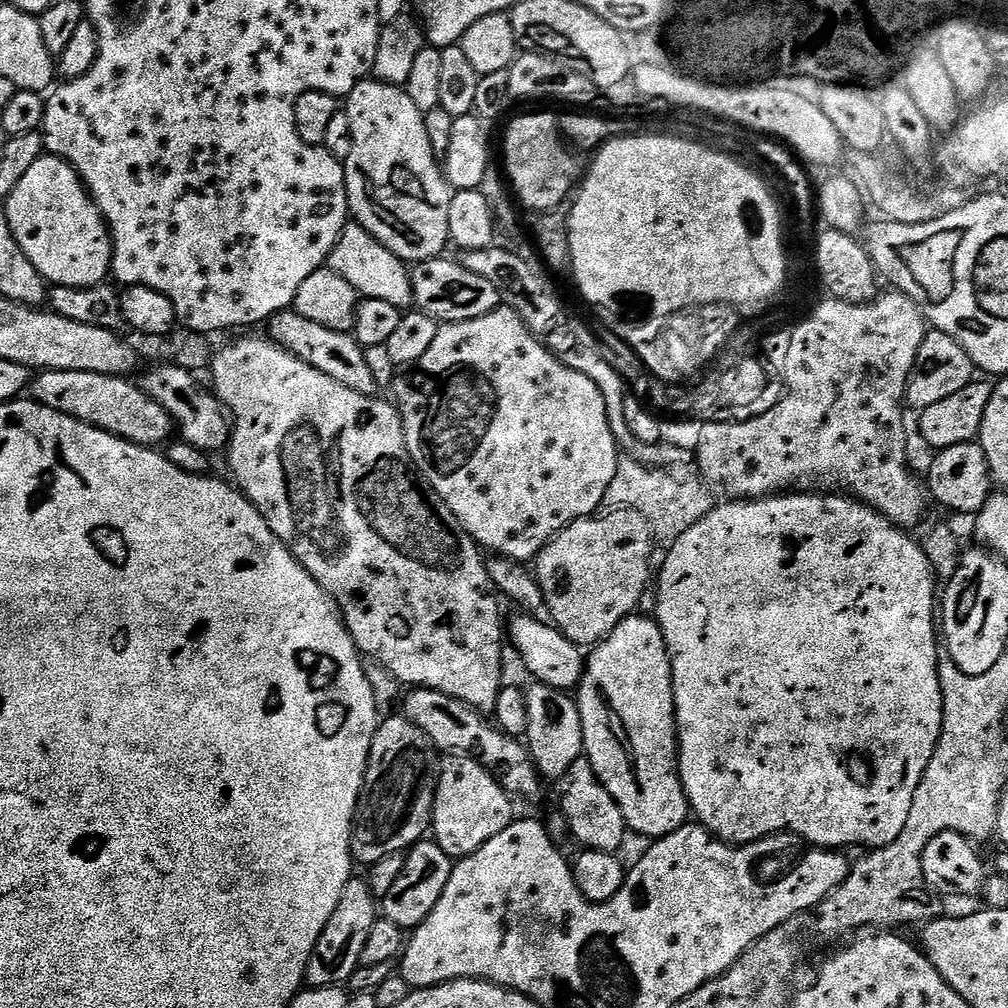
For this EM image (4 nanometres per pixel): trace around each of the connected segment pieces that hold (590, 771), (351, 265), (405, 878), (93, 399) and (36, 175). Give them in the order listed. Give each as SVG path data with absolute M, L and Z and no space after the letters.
M582 758L566 770L564 776L559 777L560 784L560 808L568 819L568 828L578 843L584 844L585 849L593 848L599 852L619 853L624 844L624 832L626 825L624 815L614 802L614 798L602 786L602 782L594 774L594 766L590 766L587 758Z
M350 222L344 227L332 251L330 267L346 278L361 297L382 298L382 302L390 302L390 306L398 306L402 310L413 307L409 265L399 260L385 244L379 244L361 224Z
M435 839L419 840L413 848L409 848L404 856L402 874L394 878L394 886L390 886L390 894L382 897L383 919L394 922L394 926L405 930L418 927L438 906L438 898L442 898L442 890L446 890L446 882L450 882L450 874L454 860L444 853Z
M82 370L41 371L37 376L40 377L37 380L35 377L30 384L31 399L50 410L58 410L70 418L121 436L131 444L160 446L173 435L174 425L170 414L166 414L166 410L158 406L158 402L154 402L154 398L147 396L133 381L131 384L131 379L90 374Z
M51 154L40 156L38 162L34 162L34 166L30 166L30 170L26 170L26 174L22 174L18 186L14 186L14 190L3 201L2 207L6 210L8 225L14 234L14 238L18 242L18 246L22 250L22 254L26 254L26 258L30 258L34 270L38 270L38 274L44 277L49 285L89 288L95 284L105 283L105 281L109 279L112 271L112 234L108 230L108 222L104 219L104 215L98 210L96 203L92 201L92 196L89 194L88 189L84 187L84 183L80 180L80 175L78 175L65 160L59 160L57 156Z

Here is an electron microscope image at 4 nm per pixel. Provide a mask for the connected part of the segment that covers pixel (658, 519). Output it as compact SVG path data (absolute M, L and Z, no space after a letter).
M631 458L621 459L618 470L614 474L614 482L610 482L610 490L606 490L604 499L604 504L609 509L629 508L642 514L642 518L646 518L656 543L651 548L648 564L654 570L660 569L665 564L666 554L669 553L671 544L678 538L682 538L682 534L686 534L686 530L694 526L694 522L701 520L710 507L708 501L710 488L703 479L679 480L674 473L675 471L672 470L640 464Z

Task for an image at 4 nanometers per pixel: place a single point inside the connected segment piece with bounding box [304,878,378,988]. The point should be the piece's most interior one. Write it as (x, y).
(338, 954)

